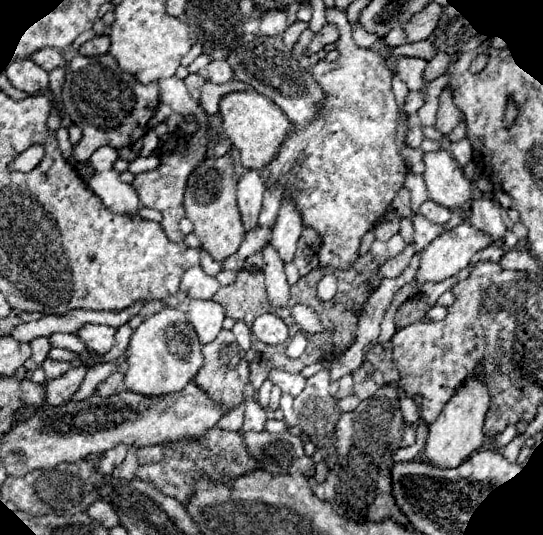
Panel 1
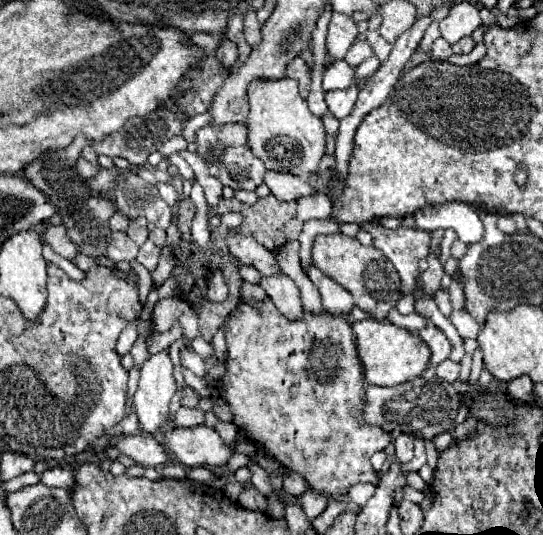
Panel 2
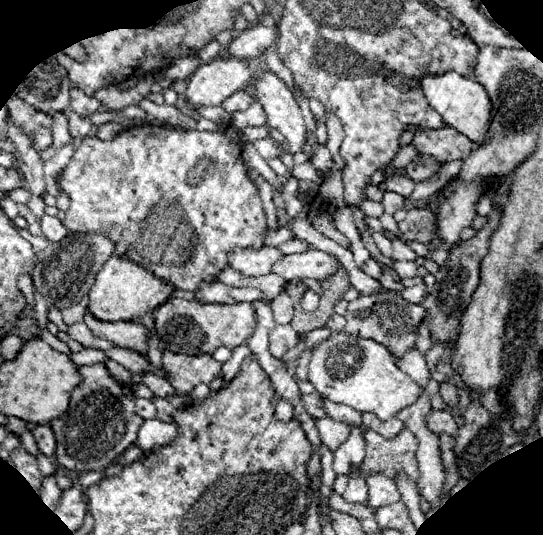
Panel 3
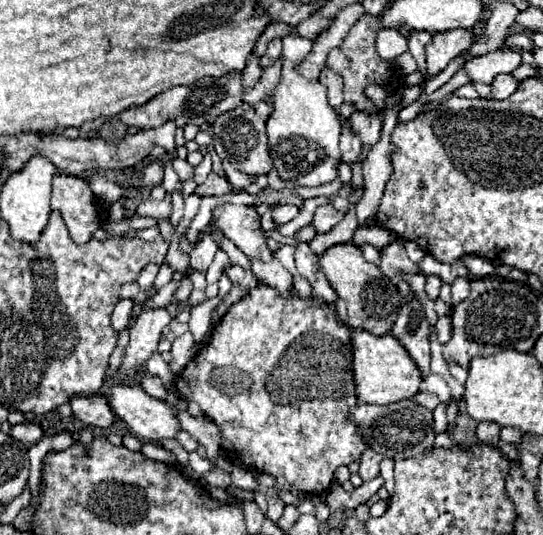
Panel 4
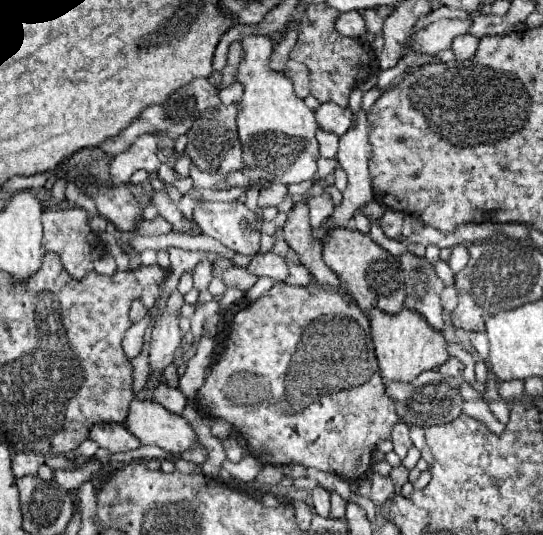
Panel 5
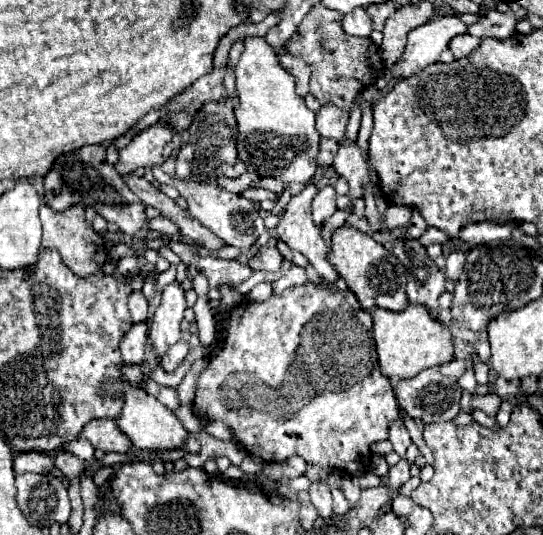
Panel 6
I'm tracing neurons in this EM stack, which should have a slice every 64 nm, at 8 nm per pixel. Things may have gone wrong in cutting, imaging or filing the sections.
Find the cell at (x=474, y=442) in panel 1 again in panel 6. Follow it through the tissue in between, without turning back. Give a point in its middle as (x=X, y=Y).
(x=11, y=236)

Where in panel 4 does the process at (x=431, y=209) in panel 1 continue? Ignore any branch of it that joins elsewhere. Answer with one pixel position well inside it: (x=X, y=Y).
(x=153, y=386)

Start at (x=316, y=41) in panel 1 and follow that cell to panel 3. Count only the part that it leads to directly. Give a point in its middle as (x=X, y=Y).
(x=28, y=159)

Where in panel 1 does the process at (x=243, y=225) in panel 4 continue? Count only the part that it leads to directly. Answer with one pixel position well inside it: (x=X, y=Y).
(x=277, y=284)

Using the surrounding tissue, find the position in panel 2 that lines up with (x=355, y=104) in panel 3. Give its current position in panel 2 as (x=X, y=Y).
(x=99, y=331)

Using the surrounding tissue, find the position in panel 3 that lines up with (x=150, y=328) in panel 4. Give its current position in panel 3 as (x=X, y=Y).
(x=294, y=134)

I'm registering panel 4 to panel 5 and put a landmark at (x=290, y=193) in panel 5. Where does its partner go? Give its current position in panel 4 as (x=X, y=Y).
(x=304, y=198)

